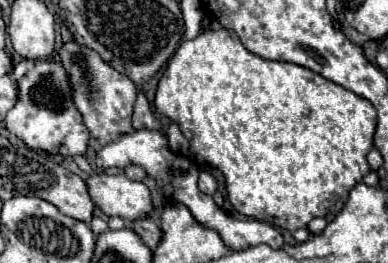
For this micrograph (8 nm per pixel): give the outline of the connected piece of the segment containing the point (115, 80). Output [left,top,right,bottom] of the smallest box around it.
[60,40,138,150]

